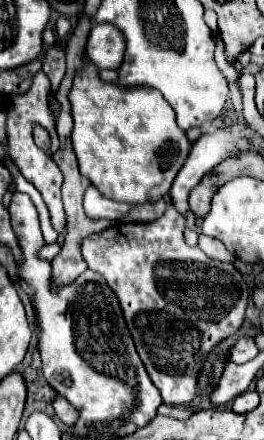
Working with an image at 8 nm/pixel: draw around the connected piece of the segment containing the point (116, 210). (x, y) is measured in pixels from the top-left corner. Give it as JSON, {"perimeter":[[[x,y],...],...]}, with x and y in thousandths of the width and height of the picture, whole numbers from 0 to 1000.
{"perimeter":[[[352,418],[322,436],[322,482],[337,495],[413,495],[428,505],[451,505],[489,486],[496,473],[496,464],[451,464],[398,450]]]}

